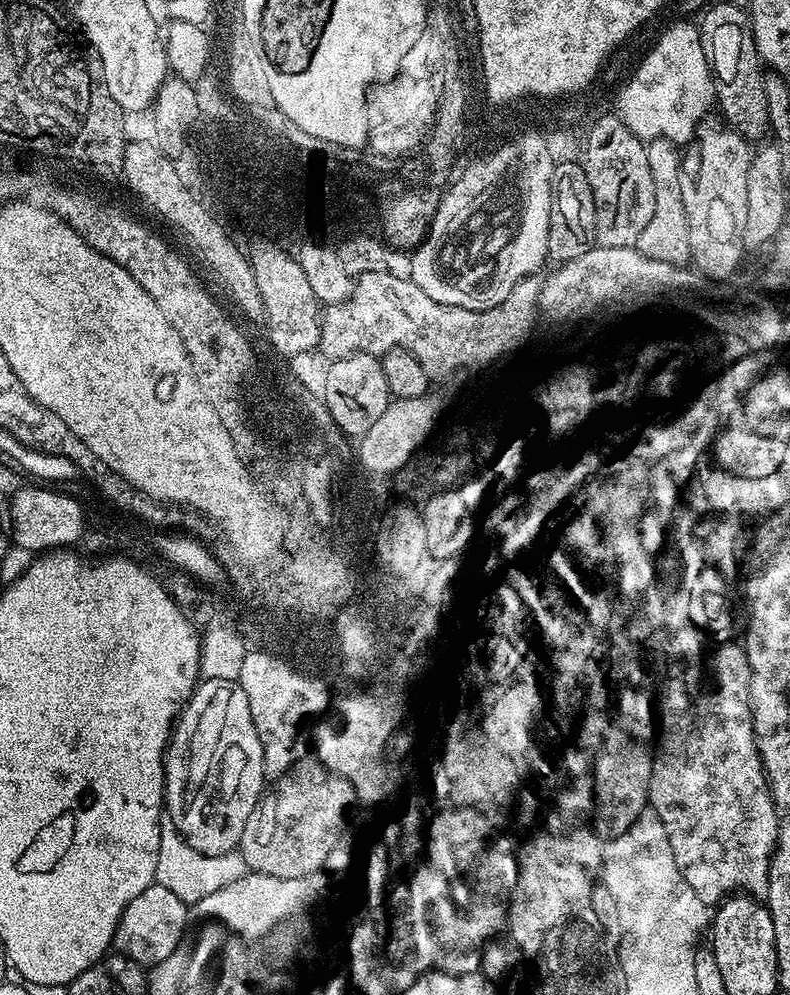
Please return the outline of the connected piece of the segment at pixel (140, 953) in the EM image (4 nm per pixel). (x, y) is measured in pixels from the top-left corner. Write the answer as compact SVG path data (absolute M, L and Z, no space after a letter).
M151 883L128 903L116 923L114 948L121 956L128 956L141 966L154 966L170 956L183 939L190 923L190 908L171 890Z

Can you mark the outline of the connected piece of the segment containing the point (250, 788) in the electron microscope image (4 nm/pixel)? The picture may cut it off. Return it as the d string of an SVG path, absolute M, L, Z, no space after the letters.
M214 678L201 679L197 683L192 697L175 721L163 762L164 806L173 819L178 834L202 854L235 853L246 826L246 818L250 818L266 787L262 744L258 730L254 730L254 718L250 718L246 694L237 681Z

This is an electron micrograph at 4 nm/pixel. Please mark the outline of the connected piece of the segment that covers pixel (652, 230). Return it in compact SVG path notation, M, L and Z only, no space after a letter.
M654 140L647 145L648 171L654 185L654 191L651 193L653 196L650 196L652 213L649 216L647 213L646 219L641 223L640 231L636 233L634 248L646 258L660 259L662 262L679 265L685 259L688 243L684 234L684 211L680 193L674 187L677 183L676 156L668 148L671 147L667 140Z

